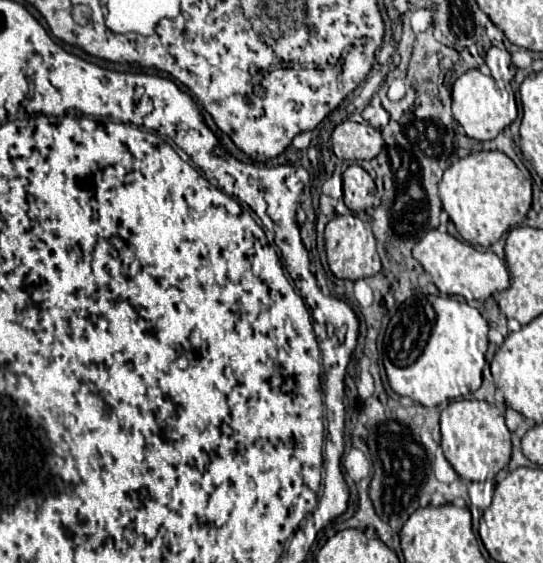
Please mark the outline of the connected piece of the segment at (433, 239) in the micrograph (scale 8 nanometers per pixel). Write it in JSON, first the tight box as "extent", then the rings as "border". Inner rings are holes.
{"extent":[414,229,510,299],"border":[[[432,229],[414,249],[414,259],[424,267],[430,281],[444,295],[462,295],[464,299],[486,299],[496,291],[504,291],[510,287],[510,275],[506,265],[492,251],[478,251],[468,243],[458,241],[456,237],[442,233],[440,229]]]}

